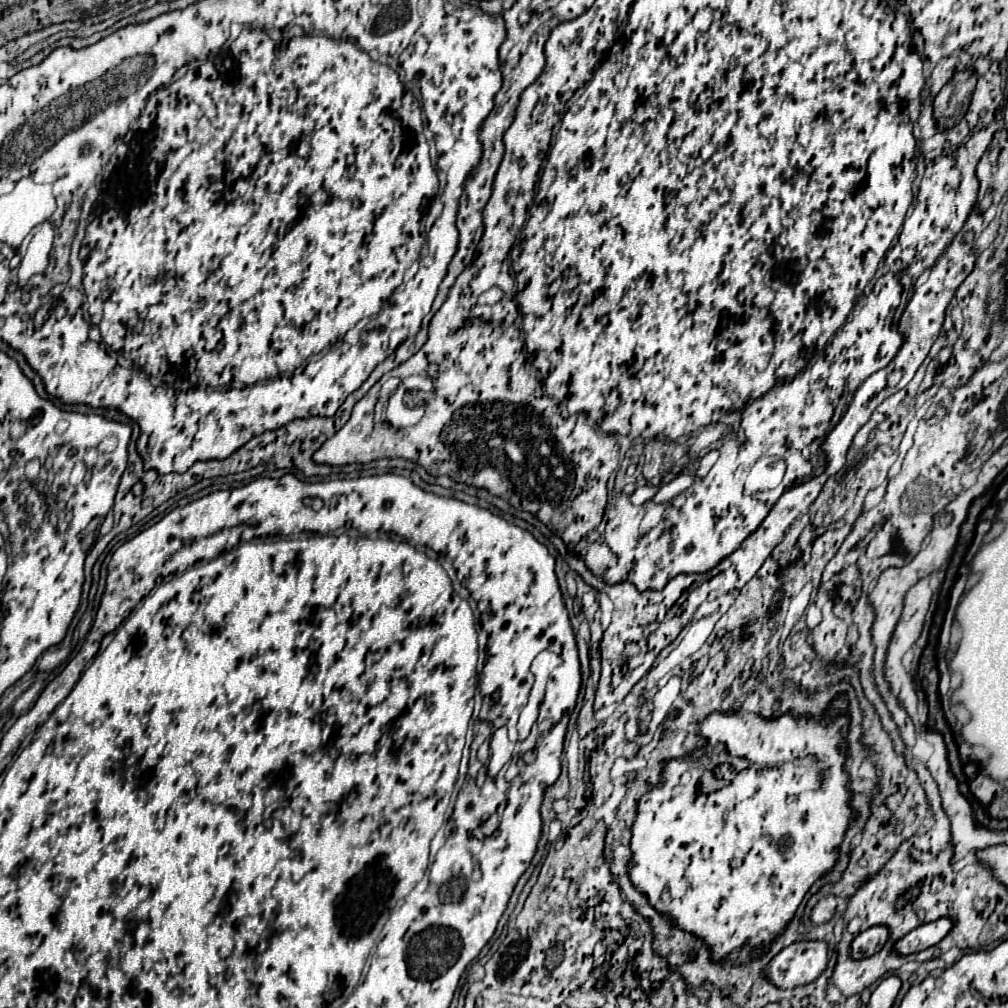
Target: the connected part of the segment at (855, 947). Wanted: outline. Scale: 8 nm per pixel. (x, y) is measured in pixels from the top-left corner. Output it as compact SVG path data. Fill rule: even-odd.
M877 925L877 927L871 927L863 933L859 933L851 945L851 955L855 959L865 959L865 957L871 957L875 953L879 953L879 949L883 949L883 945L887 943L889 939L889 929L883 927L883 925Z

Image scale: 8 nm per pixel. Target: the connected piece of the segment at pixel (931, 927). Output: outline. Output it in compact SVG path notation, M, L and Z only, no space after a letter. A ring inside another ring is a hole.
M947 917L925 923L921 927L913 929L911 933L907 933L903 939L899 939L895 945L895 951L901 955L909 955L909 953L917 953L927 947L933 947L951 931L951 925L953 925L953 921Z

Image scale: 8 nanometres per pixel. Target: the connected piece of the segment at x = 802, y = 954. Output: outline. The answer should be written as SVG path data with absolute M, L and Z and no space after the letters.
M797 941L769 963L765 975L777 987L793 989L819 979L827 963L829 949L825 941Z

